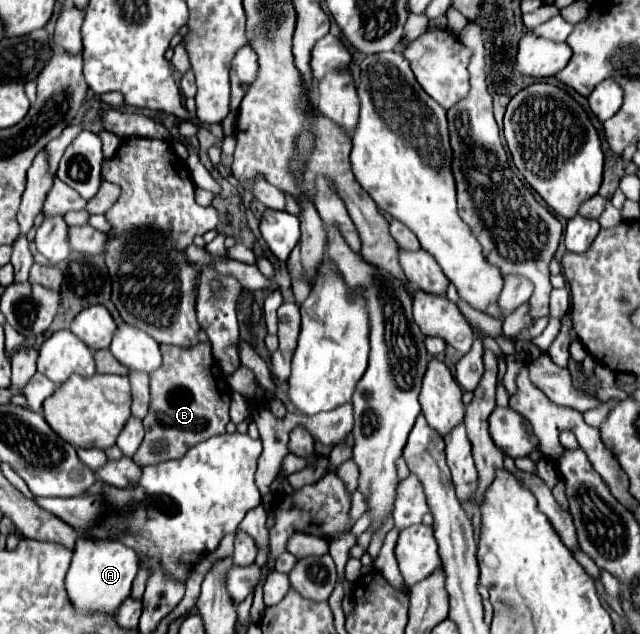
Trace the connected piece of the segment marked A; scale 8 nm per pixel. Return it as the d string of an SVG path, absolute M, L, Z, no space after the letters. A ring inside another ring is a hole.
M78 538L74 558L66 574L66 592L76 614L116 614L120 604L130 596L132 580L138 572L136 552L114 540Z

